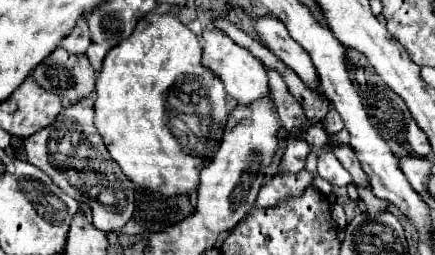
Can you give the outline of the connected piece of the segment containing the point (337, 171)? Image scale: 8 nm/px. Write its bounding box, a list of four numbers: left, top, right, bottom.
[318,152,354,186]

